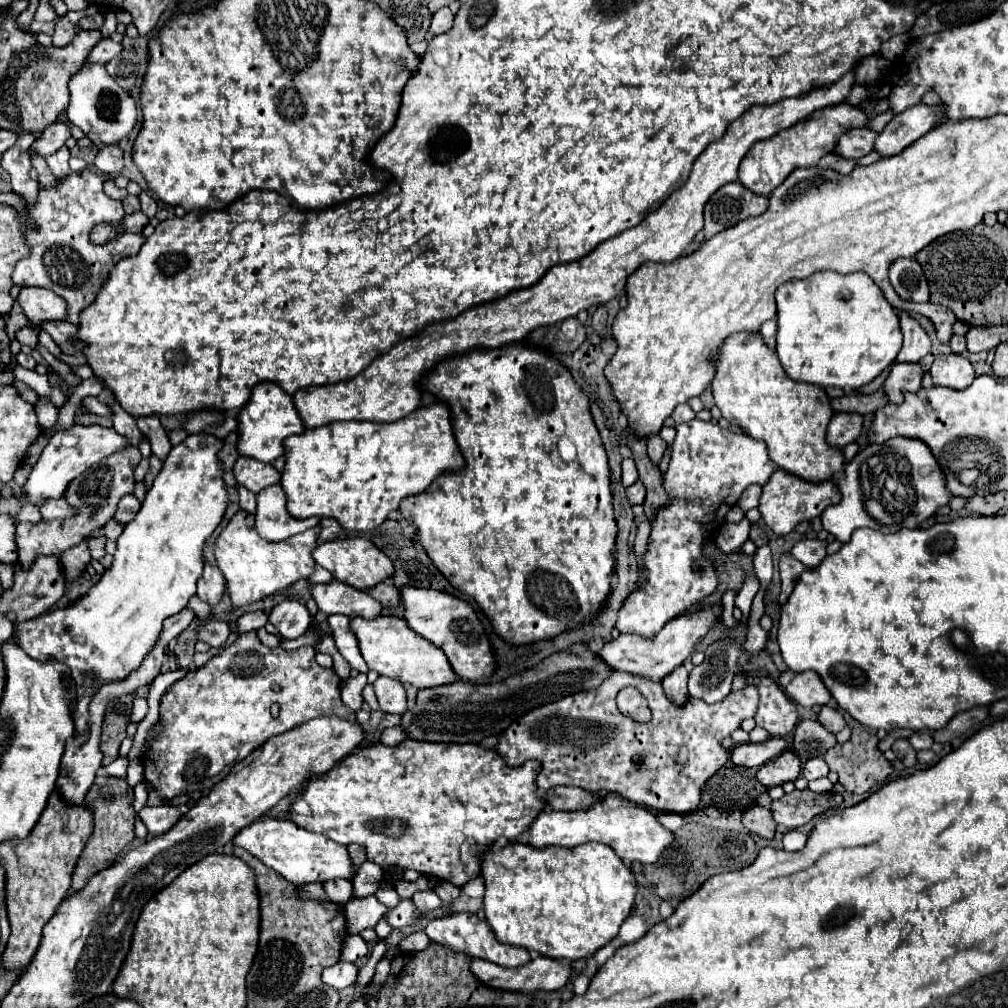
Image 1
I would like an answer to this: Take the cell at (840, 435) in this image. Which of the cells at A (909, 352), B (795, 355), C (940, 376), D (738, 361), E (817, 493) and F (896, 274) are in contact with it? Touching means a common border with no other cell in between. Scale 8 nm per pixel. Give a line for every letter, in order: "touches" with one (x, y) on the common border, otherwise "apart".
A: apart
B: apart
C: apart
D: touches (826, 434)
E: apart
F: apart

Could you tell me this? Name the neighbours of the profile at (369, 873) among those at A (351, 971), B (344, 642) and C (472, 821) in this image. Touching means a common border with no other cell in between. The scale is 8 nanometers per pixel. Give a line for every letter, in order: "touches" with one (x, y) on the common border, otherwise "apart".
A: apart
B: apart
C: touches (375, 863)

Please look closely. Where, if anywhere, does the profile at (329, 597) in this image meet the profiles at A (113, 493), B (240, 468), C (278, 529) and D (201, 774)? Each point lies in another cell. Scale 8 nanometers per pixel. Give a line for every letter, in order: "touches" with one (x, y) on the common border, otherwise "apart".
A: apart
B: apart
C: apart
D: apart

